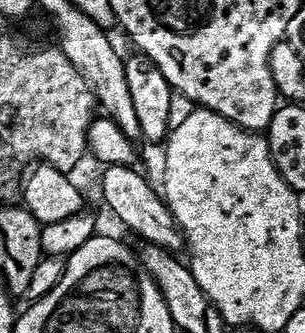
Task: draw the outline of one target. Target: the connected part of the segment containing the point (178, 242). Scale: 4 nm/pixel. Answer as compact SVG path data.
M109 164L101 172L102 203L116 215L118 223L125 225L128 233L140 236L140 241L156 244L169 252L182 253L185 248L183 232L173 214L167 209L167 202L162 195L128 164Z

